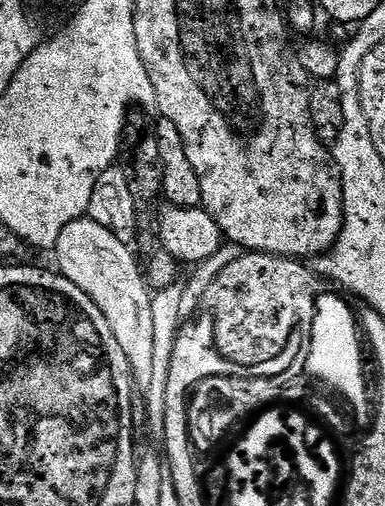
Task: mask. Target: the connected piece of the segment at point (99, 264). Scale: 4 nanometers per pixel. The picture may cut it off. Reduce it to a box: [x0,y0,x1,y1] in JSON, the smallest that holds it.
[54,216,154,388]

